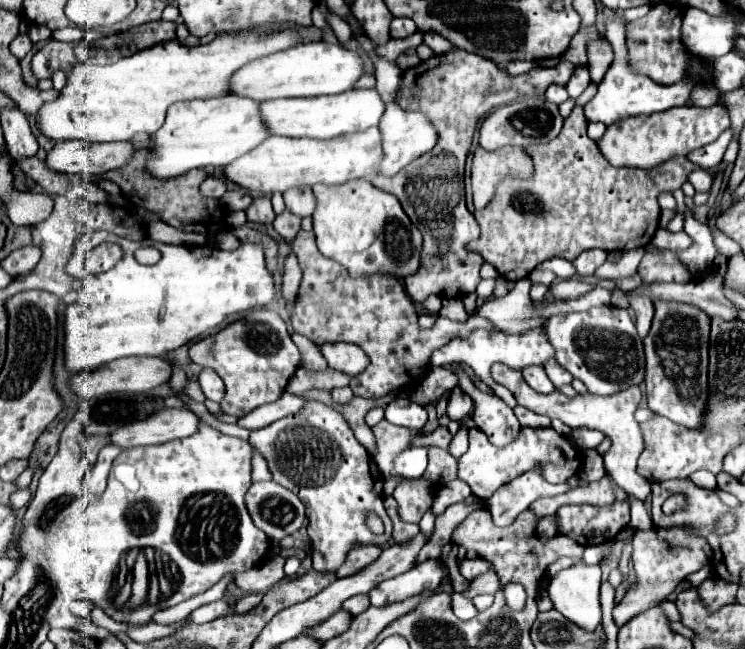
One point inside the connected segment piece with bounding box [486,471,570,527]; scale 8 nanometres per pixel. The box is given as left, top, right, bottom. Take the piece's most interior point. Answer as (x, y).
(520, 493)

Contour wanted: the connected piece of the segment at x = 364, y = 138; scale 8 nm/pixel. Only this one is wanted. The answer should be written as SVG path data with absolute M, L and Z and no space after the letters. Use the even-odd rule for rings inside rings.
M370 127L362 133L346 133L346 135L338 135L334 139L322 139L322 141L314 141L314 139L288 139L288 137L266 137L264 143L260 143L256 149L248 151L248 155L242 155L240 159L228 163L226 167L222 167L222 177L232 181L234 185L238 185L240 189L248 191L248 193L256 193L256 195L272 195L274 191L284 193L288 189L294 187L314 187L316 183L322 185L340 185L352 179L362 179L372 175L372 167L380 161L382 155L382 139L380 139L380 131L378 127Z

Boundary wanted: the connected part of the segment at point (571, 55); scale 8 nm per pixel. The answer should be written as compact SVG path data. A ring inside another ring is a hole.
M592 25L592 27L582 27L570 41L568 49L564 51L562 59L574 63L576 67L584 67L588 69L588 43L592 43L594 39L600 39L602 35L598 33L598 29Z

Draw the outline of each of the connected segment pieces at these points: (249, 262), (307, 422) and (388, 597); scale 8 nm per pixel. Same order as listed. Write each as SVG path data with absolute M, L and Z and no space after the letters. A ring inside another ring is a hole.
M94 231L80 237L74 255L66 265L66 271L72 277L82 279L82 291L78 291L78 299L64 311L64 367L70 373L98 369L100 365L130 355L164 357L168 351L178 349L204 335L204 331L218 327L218 323L224 323L226 315L252 307L266 307L274 299L274 281L270 271L266 269L264 251L260 245L250 243L242 243L236 251L222 251L218 247L166 245L152 239L128 241L108 231ZM104 241L120 245L122 259L110 271L92 275L84 267L86 255L96 247L96 243ZM140 247L156 247L158 251L162 251L162 259L156 265L140 265L134 259L134 251Z
M304 405L300 413L288 415L264 429L250 433L250 445L268 461L268 469L272 473L272 479L280 483L282 487L290 489L304 505L306 505L306 517L308 517L308 535L312 539L312 567L320 573L336 571L344 559L346 553L356 543L368 543L368 545L384 545L392 539L392 521L382 505L382 483L384 477L380 475L376 463L372 461L370 453L358 443L352 429L344 421L344 417L326 407L326 405ZM364 511L376 511L384 523L384 533L374 535L364 527Z
M434 559L422 561L410 571L376 585L370 591L370 601L374 607L382 607L422 595L422 591L434 591L438 587L440 577L442 577L442 569Z

